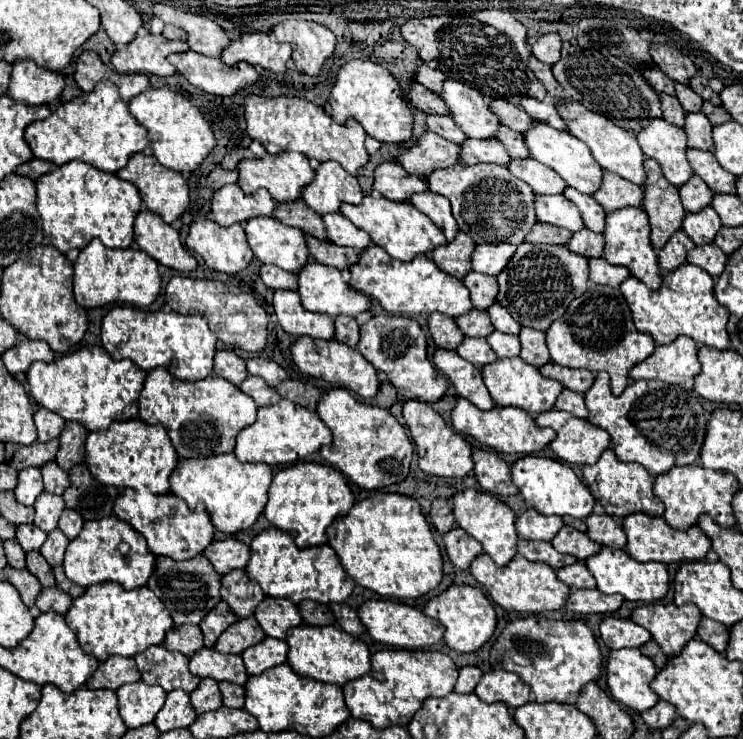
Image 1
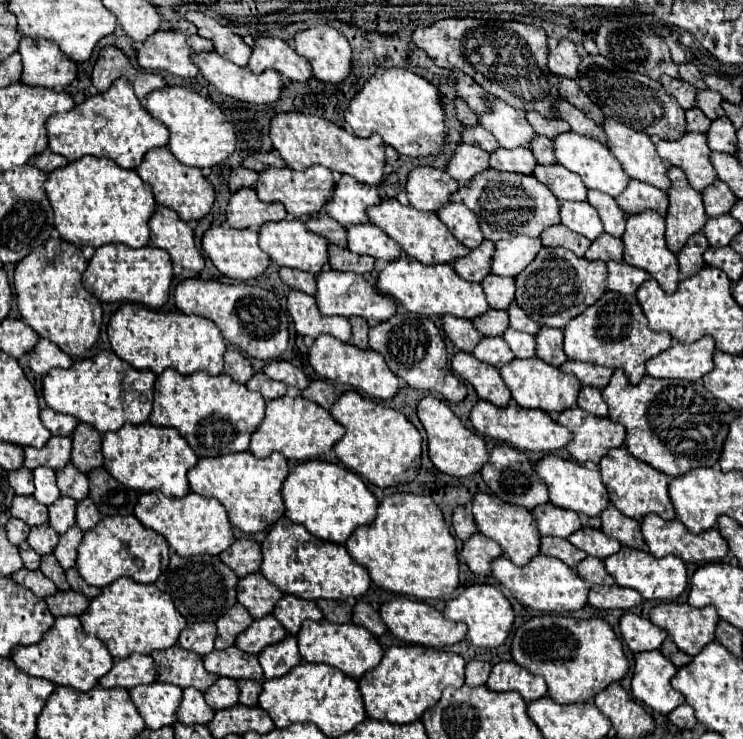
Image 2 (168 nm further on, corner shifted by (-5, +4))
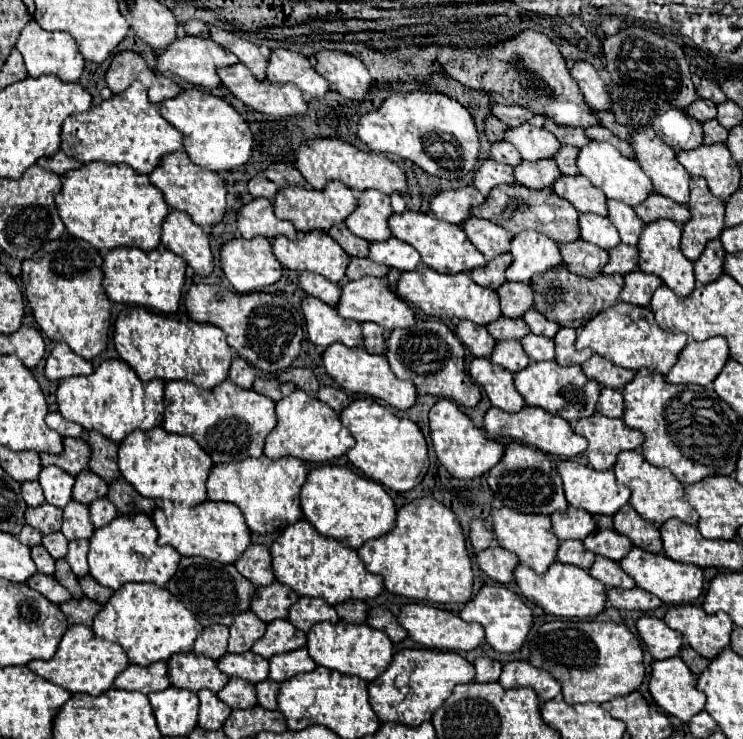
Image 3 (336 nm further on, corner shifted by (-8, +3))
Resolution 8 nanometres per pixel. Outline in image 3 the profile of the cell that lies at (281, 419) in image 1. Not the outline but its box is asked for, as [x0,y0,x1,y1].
[264,390,354,464]

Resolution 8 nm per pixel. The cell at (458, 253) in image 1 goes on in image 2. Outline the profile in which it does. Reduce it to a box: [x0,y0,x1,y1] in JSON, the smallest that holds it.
[451,241,493,281]

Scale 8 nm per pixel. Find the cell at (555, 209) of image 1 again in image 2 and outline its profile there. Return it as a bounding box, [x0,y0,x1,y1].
[561,201,603,241]

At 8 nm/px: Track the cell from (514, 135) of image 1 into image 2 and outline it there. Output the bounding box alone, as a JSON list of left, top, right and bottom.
[529,135,555,165]

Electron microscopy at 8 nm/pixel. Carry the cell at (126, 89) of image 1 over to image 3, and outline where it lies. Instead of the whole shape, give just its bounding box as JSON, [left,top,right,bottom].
[106,52,150,94]

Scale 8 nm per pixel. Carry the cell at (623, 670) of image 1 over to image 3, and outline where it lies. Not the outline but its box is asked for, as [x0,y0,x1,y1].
[650,658,706,722]

